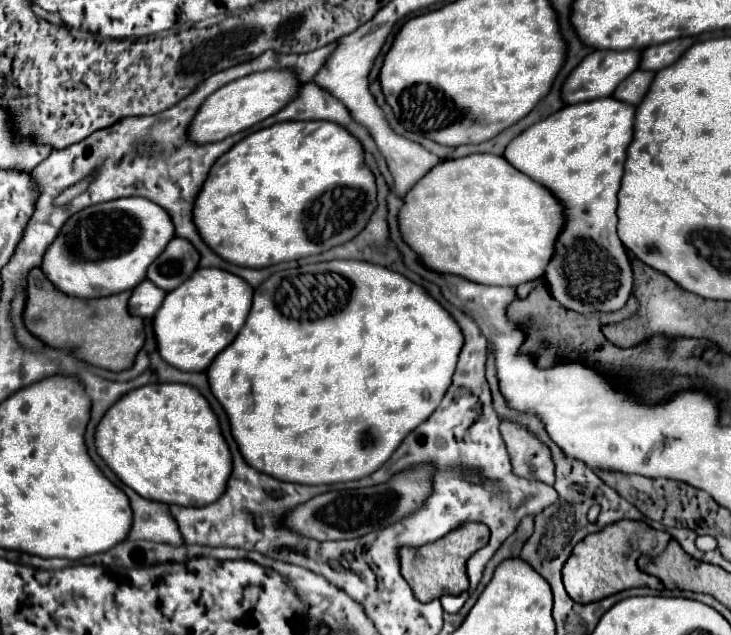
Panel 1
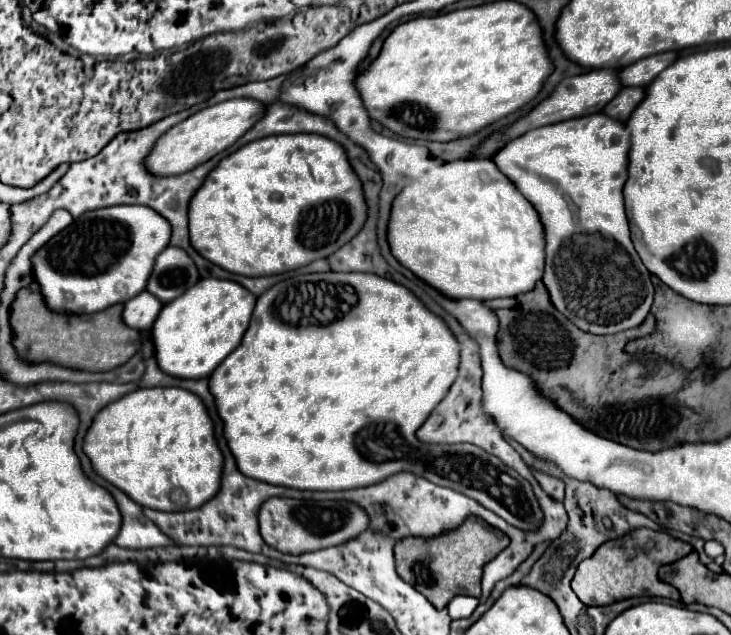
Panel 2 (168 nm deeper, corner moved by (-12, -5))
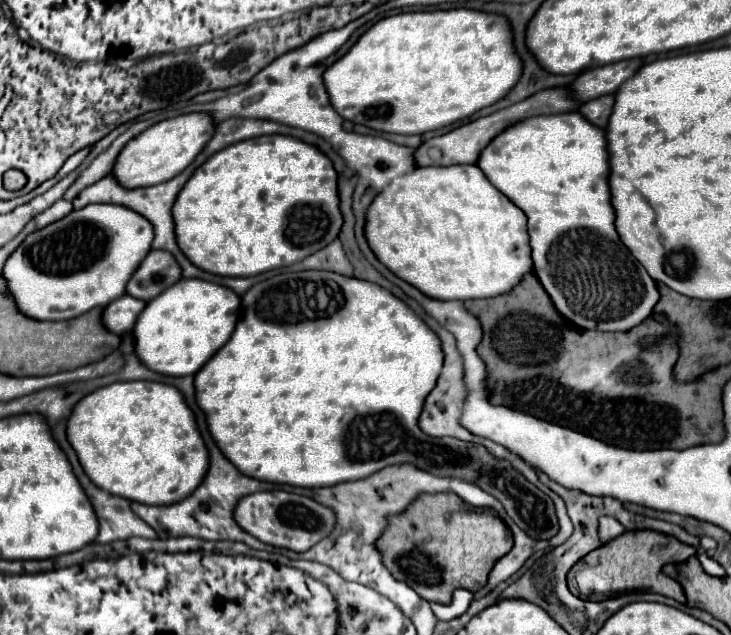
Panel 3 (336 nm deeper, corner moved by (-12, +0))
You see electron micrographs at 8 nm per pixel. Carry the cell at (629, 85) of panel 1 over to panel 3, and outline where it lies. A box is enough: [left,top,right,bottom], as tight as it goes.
[578,94,614,128]

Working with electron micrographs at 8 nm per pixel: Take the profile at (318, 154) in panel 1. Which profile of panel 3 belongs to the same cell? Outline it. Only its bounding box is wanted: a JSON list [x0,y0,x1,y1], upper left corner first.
[172,136,342,276]

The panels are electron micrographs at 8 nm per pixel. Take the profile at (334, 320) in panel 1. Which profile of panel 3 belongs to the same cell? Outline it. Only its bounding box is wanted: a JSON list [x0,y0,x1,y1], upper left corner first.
[194,270,558,540]

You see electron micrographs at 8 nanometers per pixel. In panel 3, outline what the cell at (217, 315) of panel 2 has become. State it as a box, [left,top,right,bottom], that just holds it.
[136,278,240,376]

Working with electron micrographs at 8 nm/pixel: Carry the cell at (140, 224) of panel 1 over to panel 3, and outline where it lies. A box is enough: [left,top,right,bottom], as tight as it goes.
[2,204,152,320]

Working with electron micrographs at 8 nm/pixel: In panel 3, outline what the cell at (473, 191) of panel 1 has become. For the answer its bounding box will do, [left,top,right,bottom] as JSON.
[364,164,532,300]

